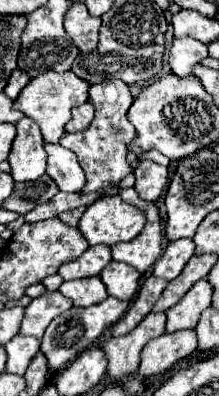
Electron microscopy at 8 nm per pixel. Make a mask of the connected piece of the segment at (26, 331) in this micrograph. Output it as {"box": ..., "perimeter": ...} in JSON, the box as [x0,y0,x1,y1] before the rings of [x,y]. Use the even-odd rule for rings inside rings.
{"box":[20,292,72,340],"perimeter":[[[48,292],[42,298],[34,298],[24,310],[24,320],[20,324],[22,336],[34,336],[42,340],[46,326],[52,318],[72,308],[72,300],[64,298],[60,292]]]}

